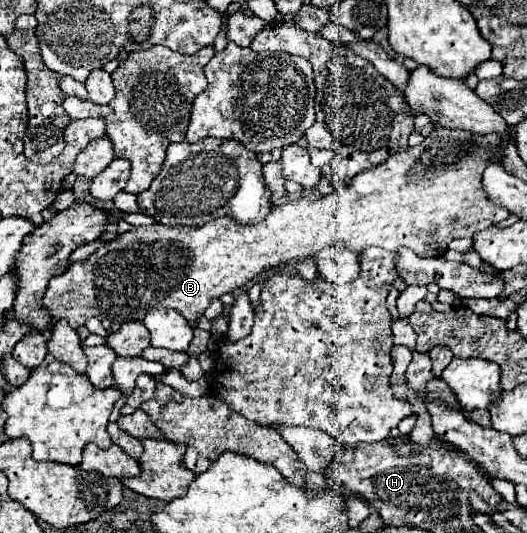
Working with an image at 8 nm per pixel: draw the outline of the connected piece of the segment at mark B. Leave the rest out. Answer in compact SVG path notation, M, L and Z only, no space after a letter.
M435 128L419 146L407 148L399 154L393 154L387 162L357 174L349 188L343 192L331 192L329 196L319 196L315 200L291 200L283 206L271 210L271 214L251 226L235 224L231 218L223 216L207 222L205 226L139 226L125 234L119 234L115 240L107 242L85 262L73 262L69 268L51 278L43 296L43 308L47 308L53 320L67 318L77 330L91 316L111 318L117 324L143 320L153 306L177 310L189 326L197 324L197 318L205 314L207 306L219 296L245 288L247 282L261 272L271 268L285 268L291 260L313 258L319 250L327 246L343 246L361 254L367 246L381 246L389 252L399 248L411 248L415 254L425 258L437 258L447 252L447 244L455 238L467 238L475 232L503 222L511 216L507 208L501 208L489 200L483 190L481 176L487 164L493 160L501 162L497 156L499 144L503 146L499 134L471 134L451 128Z

